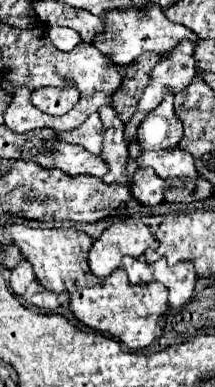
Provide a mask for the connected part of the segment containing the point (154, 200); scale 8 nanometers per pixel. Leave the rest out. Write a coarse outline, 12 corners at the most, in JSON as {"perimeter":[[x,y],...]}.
{"perimeter":[[151,169],[133,173],[131,193],[143,205],[163,201],[163,179]]}

